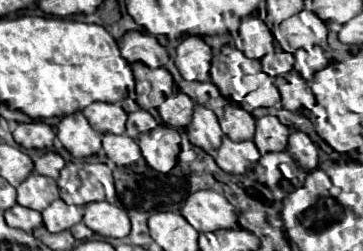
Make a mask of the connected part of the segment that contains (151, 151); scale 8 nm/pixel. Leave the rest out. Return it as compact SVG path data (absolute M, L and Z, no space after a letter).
M160 124L146 134L140 134L138 138L138 146L148 166L164 174L170 172L174 164L177 164L180 143L181 137L178 131L164 124Z

